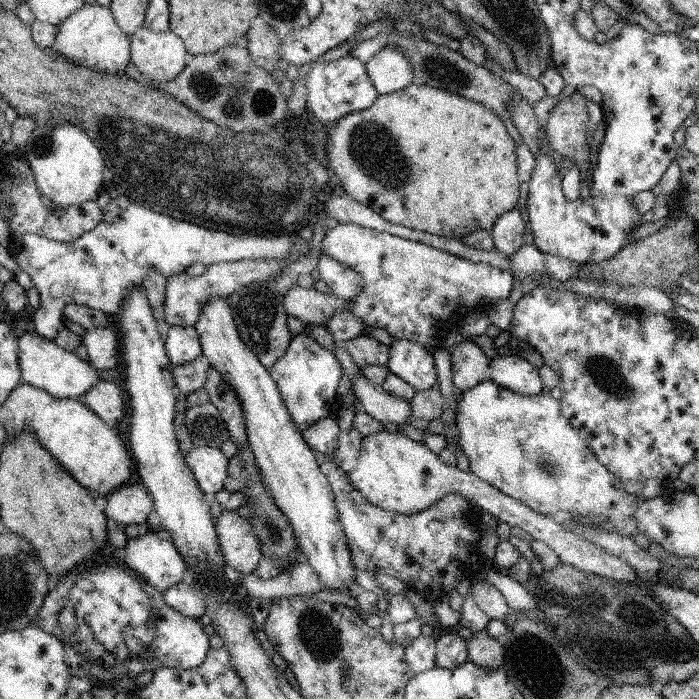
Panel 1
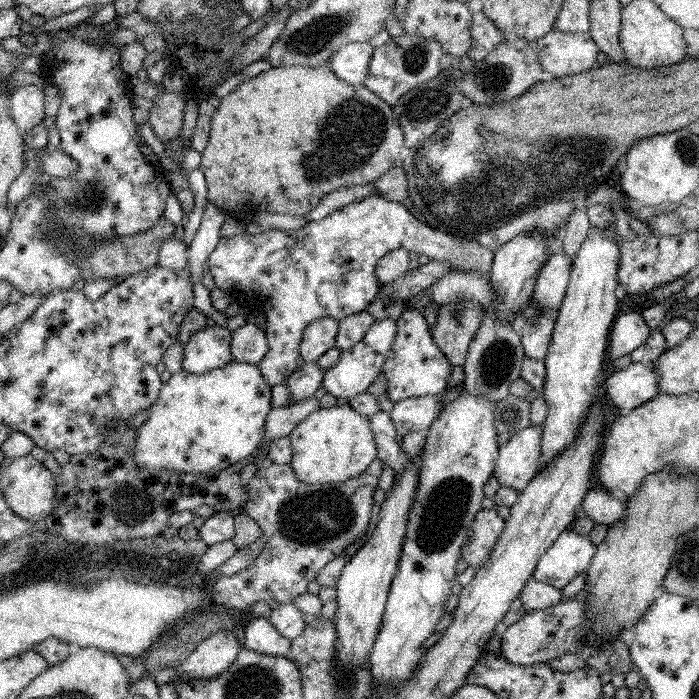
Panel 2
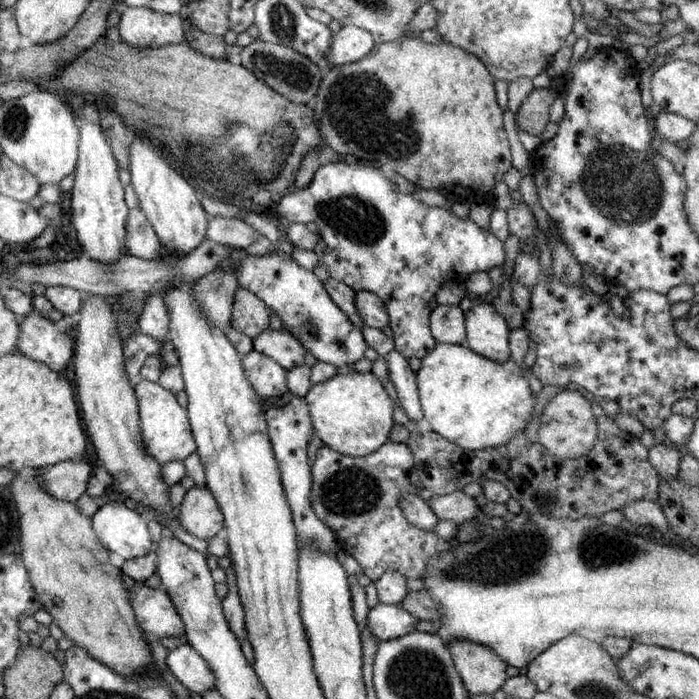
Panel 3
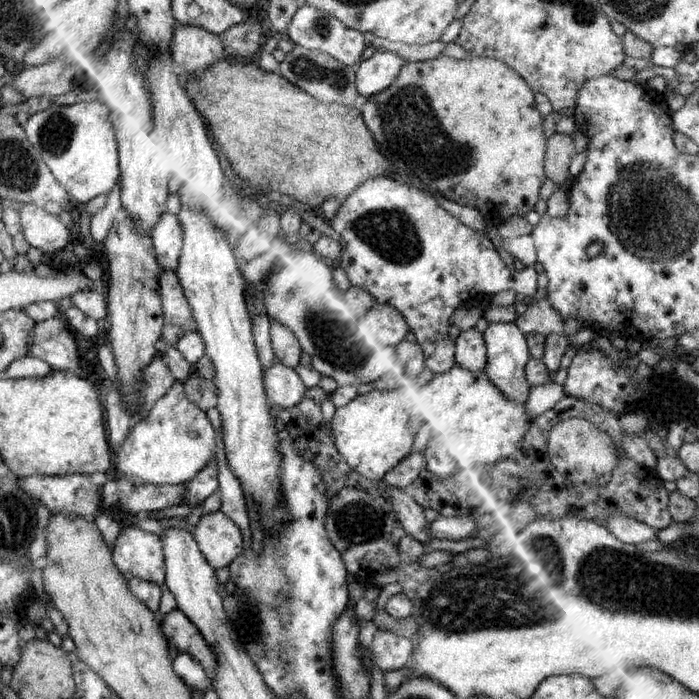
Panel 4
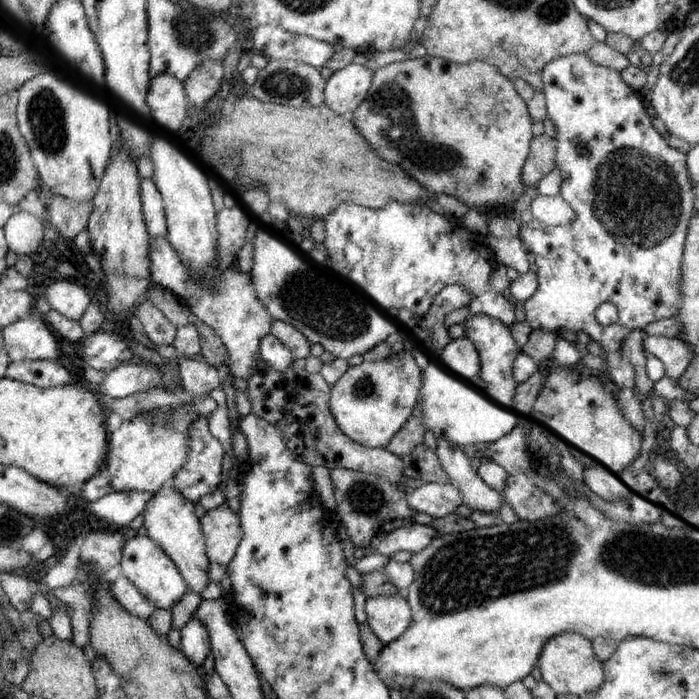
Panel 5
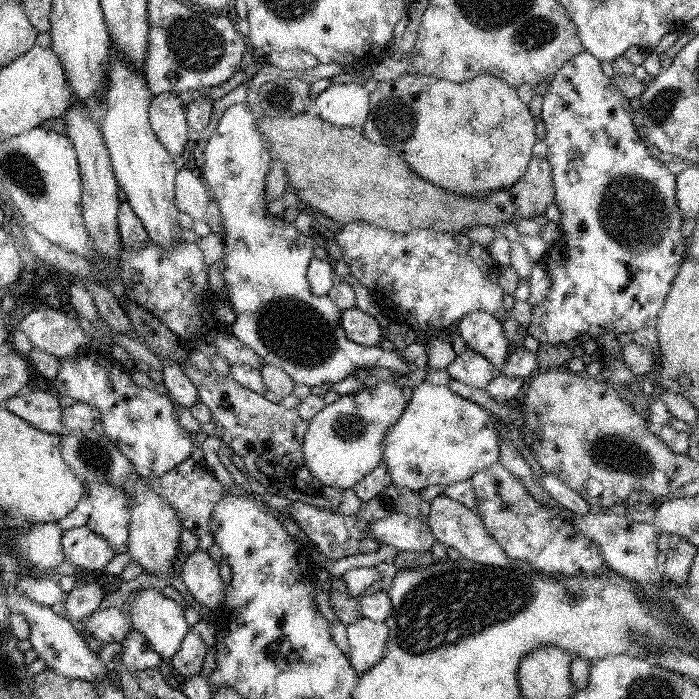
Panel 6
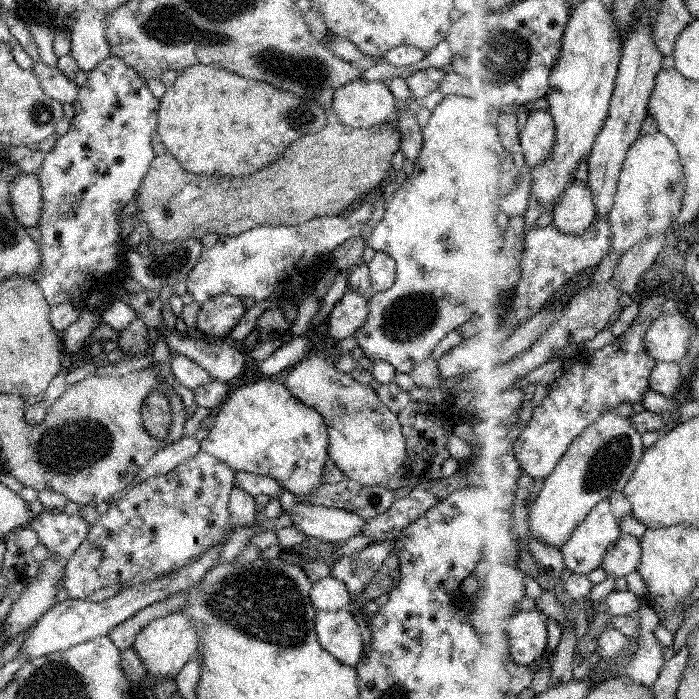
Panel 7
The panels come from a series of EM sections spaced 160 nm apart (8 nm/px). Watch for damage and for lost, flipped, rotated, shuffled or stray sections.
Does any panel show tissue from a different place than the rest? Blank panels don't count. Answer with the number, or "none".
none

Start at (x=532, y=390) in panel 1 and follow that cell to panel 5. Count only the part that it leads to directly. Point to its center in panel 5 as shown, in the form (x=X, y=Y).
(x=498, y=349)

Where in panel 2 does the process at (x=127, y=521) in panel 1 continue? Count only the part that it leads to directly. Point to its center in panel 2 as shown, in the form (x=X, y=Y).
(x=603, y=509)

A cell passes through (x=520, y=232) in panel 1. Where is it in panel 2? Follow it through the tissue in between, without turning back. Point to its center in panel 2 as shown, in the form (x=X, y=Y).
(x=208, y=232)

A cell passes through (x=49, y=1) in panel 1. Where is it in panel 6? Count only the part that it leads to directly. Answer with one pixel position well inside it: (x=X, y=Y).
(x=9, y=34)

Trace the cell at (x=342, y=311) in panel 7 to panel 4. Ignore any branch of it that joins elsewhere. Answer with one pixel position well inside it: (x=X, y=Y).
(x=390, y=325)

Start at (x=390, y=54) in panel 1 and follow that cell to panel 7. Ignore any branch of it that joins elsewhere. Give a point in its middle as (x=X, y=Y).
(x=363, y=104)

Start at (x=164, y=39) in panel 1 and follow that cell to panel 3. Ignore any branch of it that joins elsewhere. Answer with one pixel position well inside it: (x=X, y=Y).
(x=141, y=28)

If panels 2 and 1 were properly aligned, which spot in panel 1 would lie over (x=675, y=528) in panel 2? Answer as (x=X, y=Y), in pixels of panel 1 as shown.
(x=34, y=531)

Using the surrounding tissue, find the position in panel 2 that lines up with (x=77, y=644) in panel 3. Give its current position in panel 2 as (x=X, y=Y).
(x=608, y=680)

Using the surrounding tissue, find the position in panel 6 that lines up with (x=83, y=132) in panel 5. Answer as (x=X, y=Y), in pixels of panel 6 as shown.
(x=61, y=179)

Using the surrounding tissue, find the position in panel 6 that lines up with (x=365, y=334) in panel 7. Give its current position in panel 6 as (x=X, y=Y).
(x=333, y=341)

